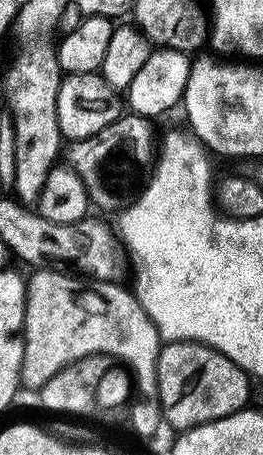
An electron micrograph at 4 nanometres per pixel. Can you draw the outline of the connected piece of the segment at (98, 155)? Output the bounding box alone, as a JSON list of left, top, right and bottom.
[65,112,156,212]

